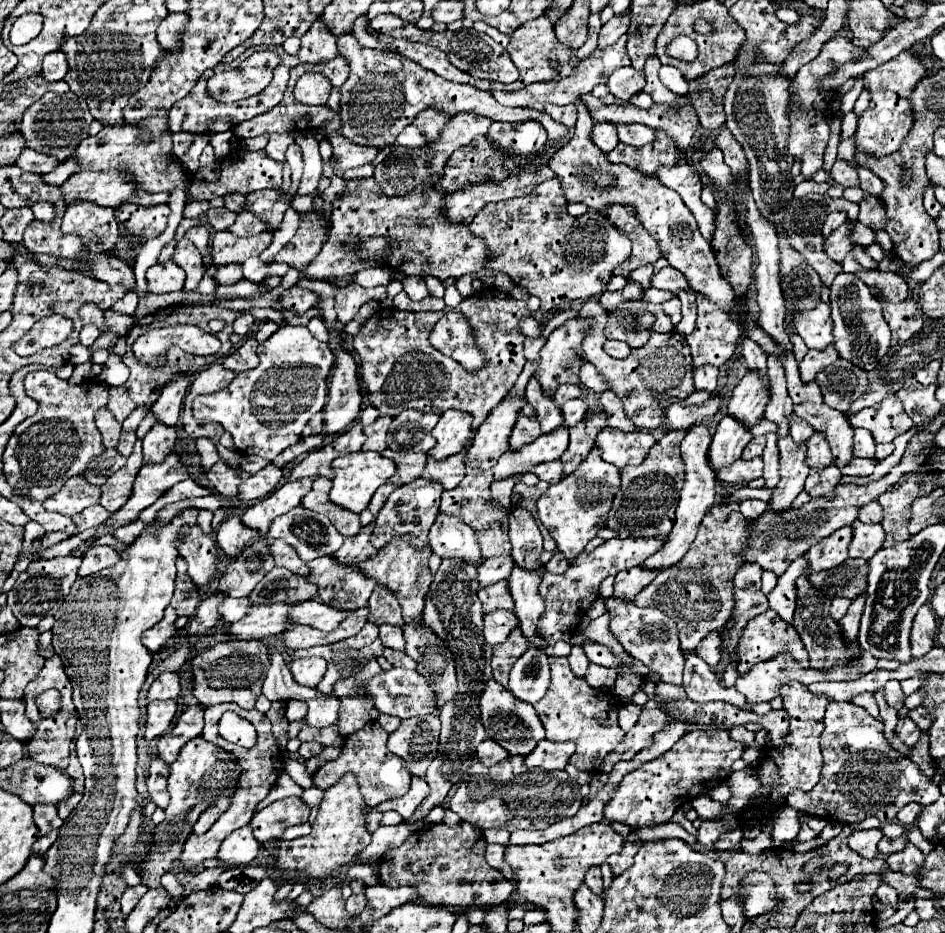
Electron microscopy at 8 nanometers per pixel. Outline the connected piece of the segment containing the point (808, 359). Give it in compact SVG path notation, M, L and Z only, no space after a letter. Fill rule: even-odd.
M832 344L826 350L808 350L804 360L798 364L802 378L814 380L816 374L820 370L824 370L824 366L830 366L836 358L838 358L838 352L836 352L836 348Z

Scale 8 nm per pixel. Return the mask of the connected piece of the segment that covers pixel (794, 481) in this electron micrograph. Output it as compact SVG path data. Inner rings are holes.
M778 438L780 448L780 484L770 500L772 510L788 510L792 500L804 490L808 476L806 444L796 444L792 438Z

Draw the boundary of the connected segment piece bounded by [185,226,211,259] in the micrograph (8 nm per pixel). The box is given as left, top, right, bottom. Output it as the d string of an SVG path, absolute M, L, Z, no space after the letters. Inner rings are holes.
M195 226L186 232L186 237L192 240L205 259L211 258L208 247L210 231L205 226Z

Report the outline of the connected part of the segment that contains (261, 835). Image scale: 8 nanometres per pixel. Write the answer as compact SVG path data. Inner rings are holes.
M290 796L258 810L250 824L254 828L256 840L264 844L270 840L278 840L286 828L308 822L308 816L310 816L310 806L302 798Z

